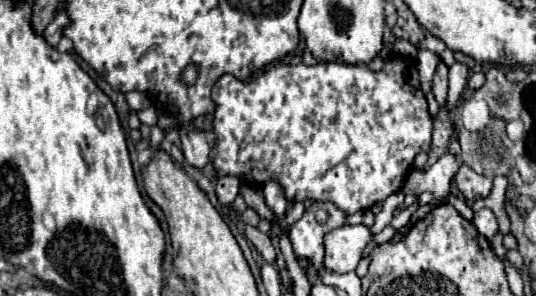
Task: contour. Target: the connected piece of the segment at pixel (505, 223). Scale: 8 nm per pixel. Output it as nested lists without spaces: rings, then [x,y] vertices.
[[[496,176],[492,194],[490,194],[488,198],[475,201],[472,205],[473,211],[478,211],[481,208],[490,206],[490,210],[492,210],[492,212],[496,214],[496,218],[498,218],[500,232],[502,232],[502,234],[510,234],[510,220],[508,220],[508,214],[506,214],[506,210],[504,210],[506,186],[508,186],[508,178],[504,178],[504,176]]]

